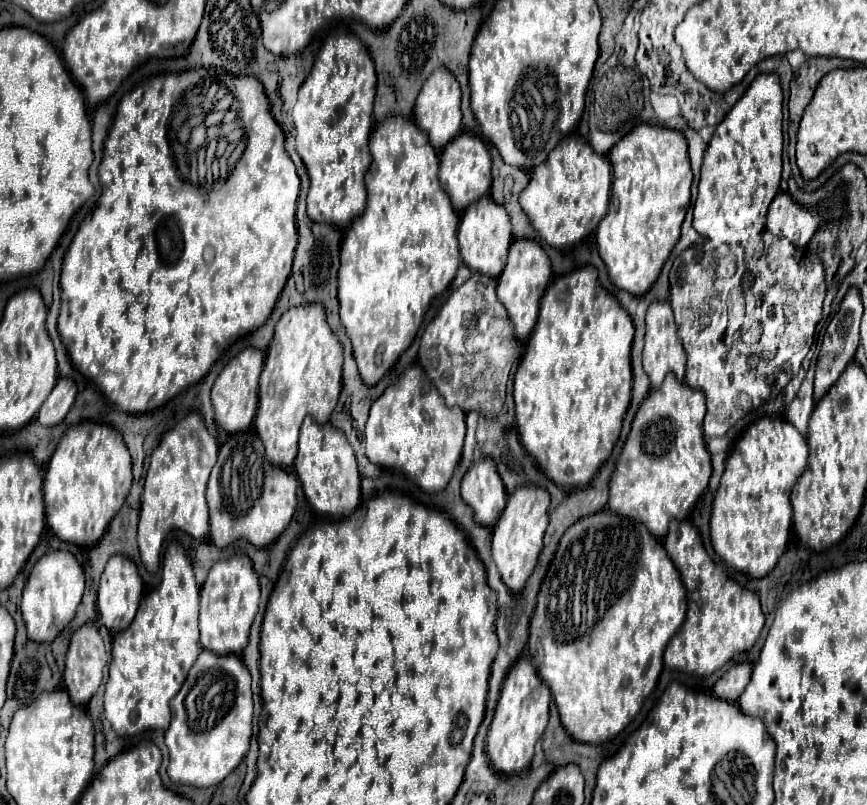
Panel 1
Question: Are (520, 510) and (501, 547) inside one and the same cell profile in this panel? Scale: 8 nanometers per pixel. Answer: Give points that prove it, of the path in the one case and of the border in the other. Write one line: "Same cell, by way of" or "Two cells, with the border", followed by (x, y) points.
Same cell, by way of (509, 520)

